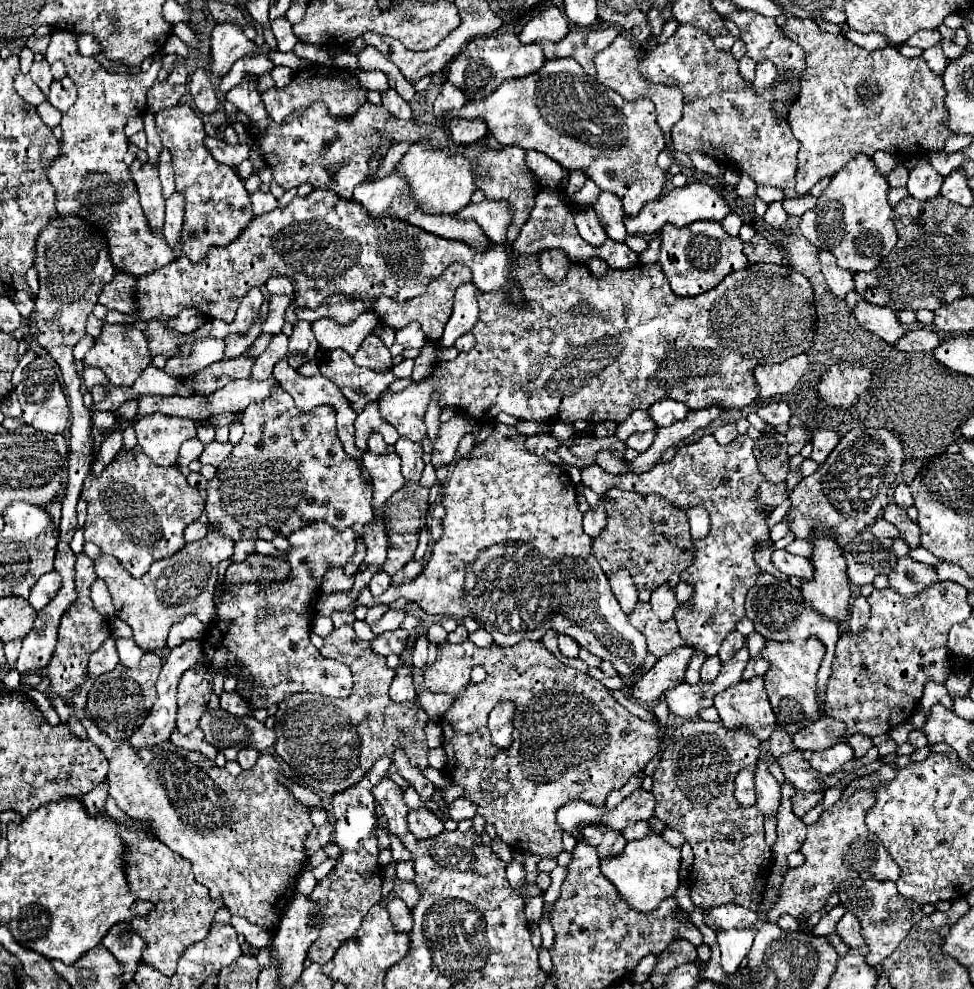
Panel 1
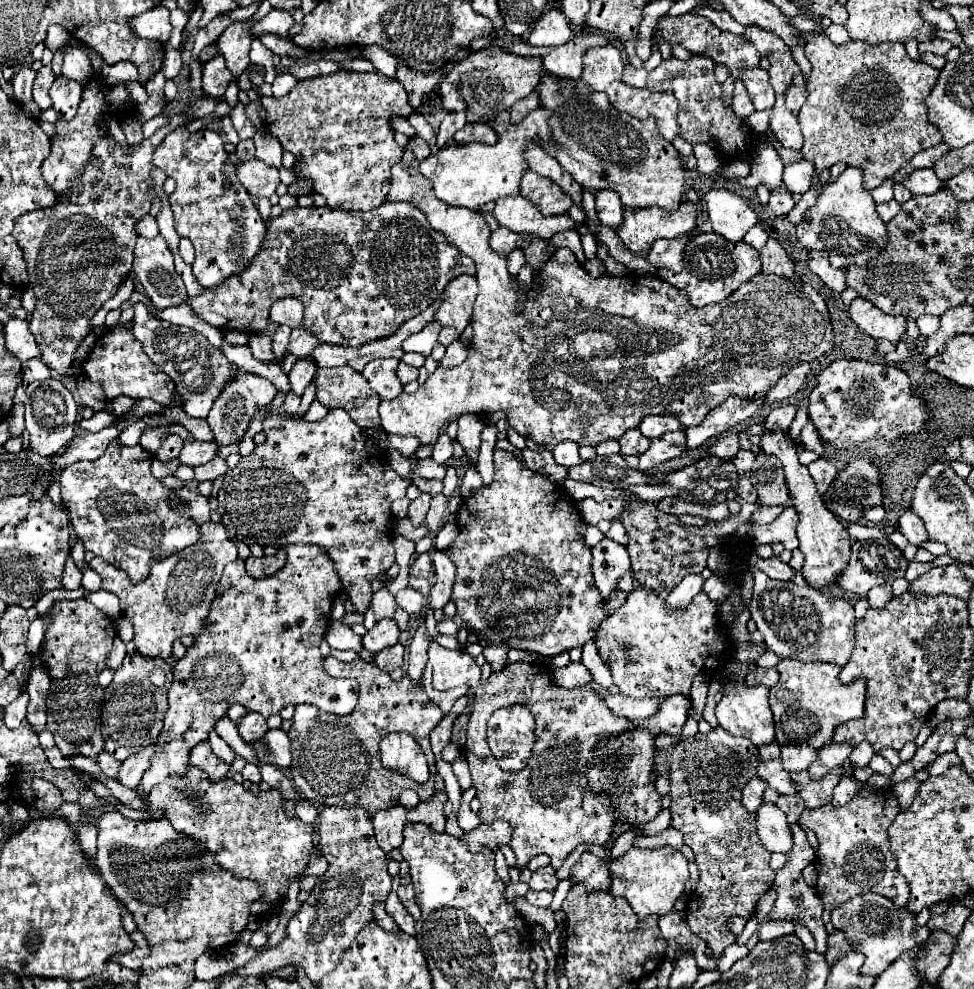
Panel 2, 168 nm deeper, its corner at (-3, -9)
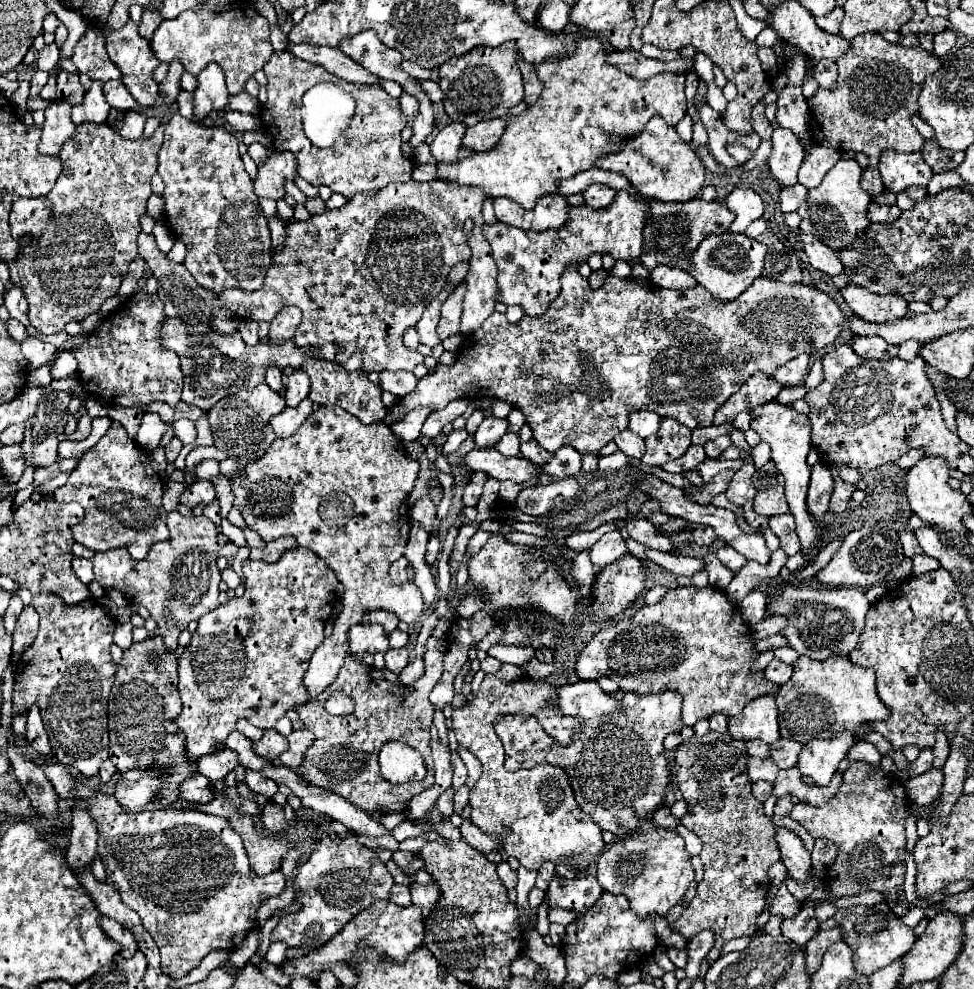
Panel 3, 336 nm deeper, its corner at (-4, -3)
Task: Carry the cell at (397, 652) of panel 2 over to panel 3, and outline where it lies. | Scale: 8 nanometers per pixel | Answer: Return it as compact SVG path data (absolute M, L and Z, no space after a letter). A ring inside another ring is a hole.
M388 648L384 652L386 658L386 668L392 670L394 674L400 674L402 668L408 664L408 650L406 648Z

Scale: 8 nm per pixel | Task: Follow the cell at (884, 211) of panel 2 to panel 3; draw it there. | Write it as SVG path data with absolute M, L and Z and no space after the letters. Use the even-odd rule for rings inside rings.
M872 202L868 208L870 222L894 222L898 216L900 216L898 206L880 206L880 204Z

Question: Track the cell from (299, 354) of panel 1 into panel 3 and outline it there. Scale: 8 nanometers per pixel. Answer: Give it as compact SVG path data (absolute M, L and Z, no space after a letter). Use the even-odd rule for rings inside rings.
M294 370L290 376L288 376L288 386L286 386L286 392L284 392L284 400L286 400L286 406L298 406L300 400L304 400L308 396L308 390L310 390L310 378L304 370Z

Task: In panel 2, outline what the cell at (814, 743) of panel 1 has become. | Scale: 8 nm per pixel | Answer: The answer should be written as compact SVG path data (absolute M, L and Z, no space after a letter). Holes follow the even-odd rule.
M781 746L781 762L787 772L801 772L807 770L809 764L817 760L817 750L809 746Z

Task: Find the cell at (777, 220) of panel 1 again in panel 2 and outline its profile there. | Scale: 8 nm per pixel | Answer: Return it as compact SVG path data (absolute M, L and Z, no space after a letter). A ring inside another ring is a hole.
M781 186L781 188L777 188L777 190L771 190L769 208L773 210L773 214L783 216L783 214L787 214L793 206L795 206L793 196L791 196L791 192L789 192L785 186Z

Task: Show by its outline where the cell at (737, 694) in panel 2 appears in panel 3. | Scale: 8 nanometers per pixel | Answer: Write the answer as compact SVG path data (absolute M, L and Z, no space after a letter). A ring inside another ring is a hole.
M764 694L746 702L740 714L728 718L728 732L740 740L760 738L772 744L780 738L778 732L778 708L774 694Z

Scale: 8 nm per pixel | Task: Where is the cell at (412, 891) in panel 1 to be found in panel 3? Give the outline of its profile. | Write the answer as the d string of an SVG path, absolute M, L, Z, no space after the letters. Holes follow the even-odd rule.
M410 884L410 892L412 892L412 904L418 906L422 910L424 916L428 916L440 896L440 890L436 884Z

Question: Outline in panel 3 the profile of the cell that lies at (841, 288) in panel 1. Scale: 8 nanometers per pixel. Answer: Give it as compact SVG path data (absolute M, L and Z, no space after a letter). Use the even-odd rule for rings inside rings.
M802 234L802 242L810 264L812 264L816 270L826 272L828 276L836 276L836 274L842 274L842 272L844 272L844 266L842 266L842 262L840 262L838 254L836 254L830 246L822 244L822 242L816 240L816 237L812 236L812 234Z

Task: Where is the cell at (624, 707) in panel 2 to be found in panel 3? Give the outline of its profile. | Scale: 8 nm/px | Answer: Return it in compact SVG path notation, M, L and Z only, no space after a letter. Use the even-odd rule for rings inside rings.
M578 680L562 686L556 704L564 714L584 720L614 714L614 710L618 710L618 698L604 692L598 680Z

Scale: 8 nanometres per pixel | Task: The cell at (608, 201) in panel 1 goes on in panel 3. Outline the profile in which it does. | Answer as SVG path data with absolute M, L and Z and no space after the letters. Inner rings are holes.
M592 184L584 192L586 206L590 206L594 210L600 210L600 208L610 206L610 202L614 202L614 198L616 198L616 190L610 188L610 186L606 186L606 184Z

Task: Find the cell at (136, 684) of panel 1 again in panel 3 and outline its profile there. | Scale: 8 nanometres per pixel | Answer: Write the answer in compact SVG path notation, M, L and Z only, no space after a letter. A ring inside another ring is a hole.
M152 636L140 644L132 644L116 670L116 680L110 690L110 760L118 772L148 766L170 766L166 784L158 790L154 802L164 806L178 800L178 784L196 772L196 762L188 762L184 754L184 738L180 736L174 718L182 710L178 696L178 660L162 644L162 636ZM156 654L156 660L150 656Z

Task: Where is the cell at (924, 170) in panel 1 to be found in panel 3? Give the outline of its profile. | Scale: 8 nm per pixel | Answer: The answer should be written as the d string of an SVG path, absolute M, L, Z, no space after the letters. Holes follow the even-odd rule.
M886 150L880 156L880 174L886 190L902 192L908 186L928 186L932 178L930 166L924 162L922 154L900 154L894 150Z

